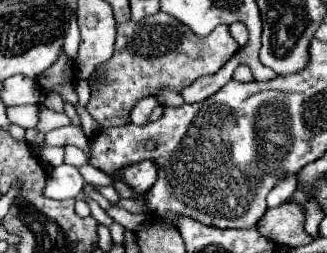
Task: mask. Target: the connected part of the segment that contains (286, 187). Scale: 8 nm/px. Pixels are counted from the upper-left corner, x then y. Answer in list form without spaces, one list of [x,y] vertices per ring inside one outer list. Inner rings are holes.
[[[287,176],[279,180],[279,184],[267,194],[268,207],[276,207],[286,203],[297,190],[297,176]]]

